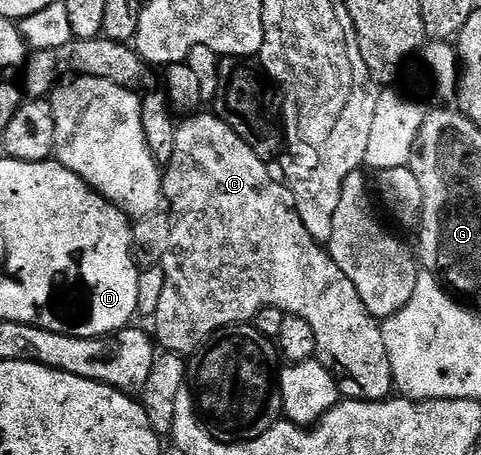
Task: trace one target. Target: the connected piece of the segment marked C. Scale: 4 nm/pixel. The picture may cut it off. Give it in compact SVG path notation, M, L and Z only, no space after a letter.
M204 114L191 115L178 123L172 161L165 164L164 167L162 193L172 212L174 228L172 229L172 245L168 249L168 253L164 253L164 257L160 260L166 280L164 281L164 293L160 297L160 305L156 305L156 313L152 317L157 346L163 352L171 355L190 357L194 350L197 352L199 349L205 348L206 344L215 338L216 333L223 327L249 324L258 316L260 309L275 307L286 312L287 315L304 317L304 321L308 321L308 325L312 325L312 333L316 333L316 345L318 346L316 358L329 371L334 372L338 381L339 396L347 399L363 399L365 403L380 403L384 399L391 398L392 392L395 390L394 374L392 365L388 361L388 349L384 345L381 322L375 319L372 313L368 313L364 301L360 301L360 293L356 293L356 285L352 285L352 281L348 281L348 277L344 277L340 265L336 265L336 261L332 261L329 250L323 244L317 243L312 237L312 233L308 233L308 229L304 227L304 221L300 221L300 213L296 209L296 201L289 186L285 182L272 179L267 167L267 160L256 157L256 153L252 153L252 149L239 137L236 129L229 127L218 114Z

